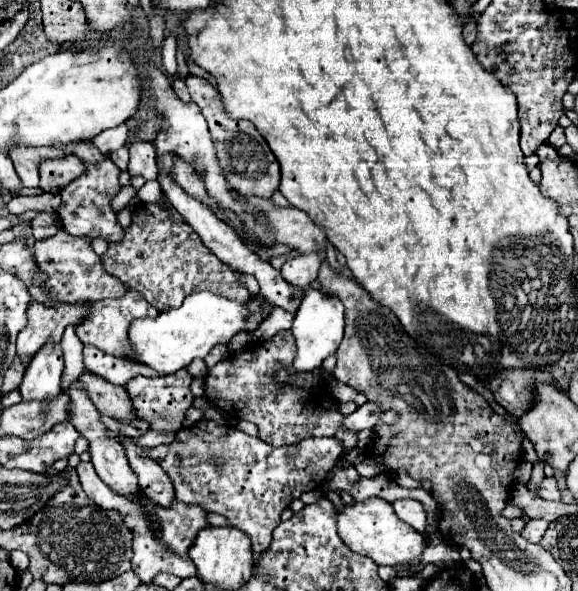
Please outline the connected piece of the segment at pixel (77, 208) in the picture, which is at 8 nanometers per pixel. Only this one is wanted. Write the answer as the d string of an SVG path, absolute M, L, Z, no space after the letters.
M80 141L66 147L58 145L58 147L86 161L86 173L78 177L78 181L72 181L66 189L60 191L62 207L58 209L58 217L62 219L62 229L66 229L66 233L76 237L90 237L90 239L102 237L106 241L120 241L124 237L124 229L118 225L116 213L110 207L112 197L120 191L120 183L118 183L120 169L112 163L108 155L102 155L90 141Z

